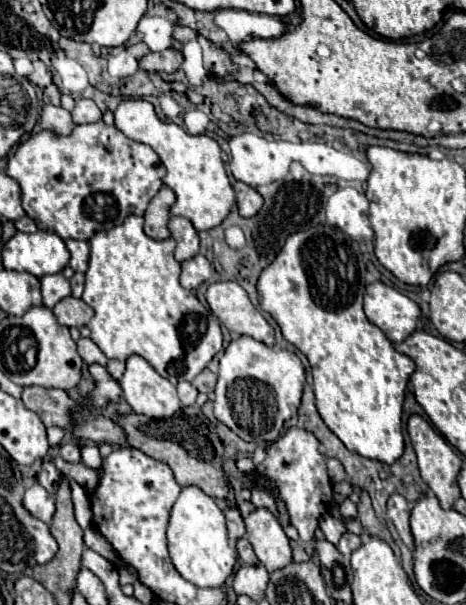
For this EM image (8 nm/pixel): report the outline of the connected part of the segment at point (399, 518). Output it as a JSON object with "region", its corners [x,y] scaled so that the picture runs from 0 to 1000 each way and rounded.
{"region":[[[841,818],[833,825],[833,848],[828,851],[841,858],[858,891],[867,894],[867,901],[880,911],[888,911],[888,888],[884,888],[880,868],[876,868],[876,858],[880,858],[880,835],[876,835],[876,828],[863,818]]]}

